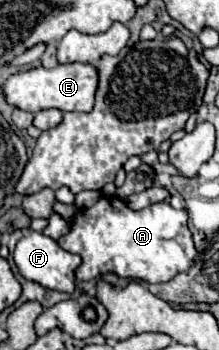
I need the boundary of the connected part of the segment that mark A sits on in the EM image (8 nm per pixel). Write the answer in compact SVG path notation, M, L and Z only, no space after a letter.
M100 197L96 205L90 209L82 209L76 213L76 217L70 223L70 233L58 239L58 245L70 253L76 253L82 257L82 265L76 269L78 281L90 281L98 275L112 271L118 277L126 279L140 279L148 283L164 283L170 281L174 275L188 271L194 265L196 249L192 243L192 233L188 229L188 213L184 209L174 209L170 203L154 203L146 209L132 211L122 199L118 197Z

